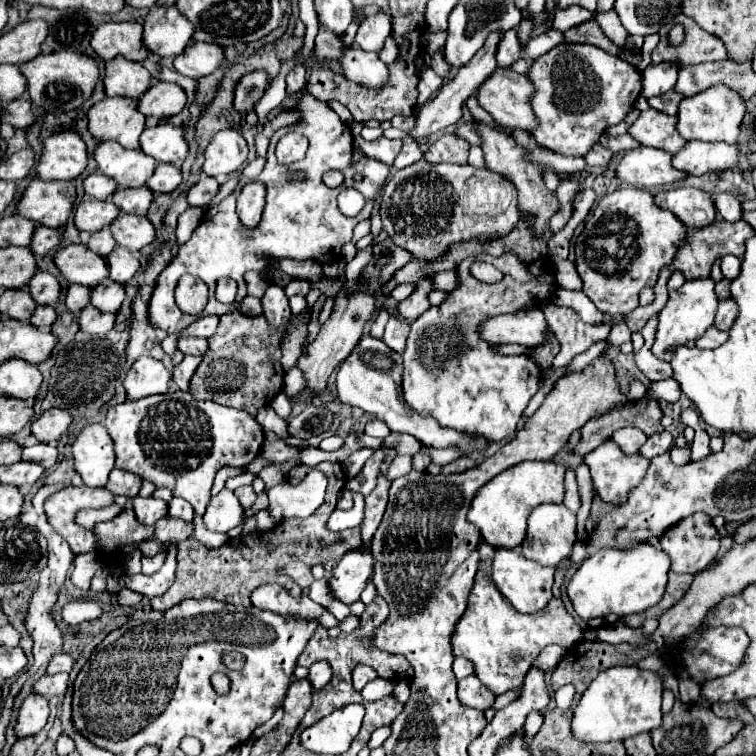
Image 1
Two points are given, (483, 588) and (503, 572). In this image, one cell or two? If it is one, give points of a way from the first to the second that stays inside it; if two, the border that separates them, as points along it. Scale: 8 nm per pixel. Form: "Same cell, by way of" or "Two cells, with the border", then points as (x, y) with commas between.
Two cells, with the border (496, 549), (496, 554), (493, 558), (492, 577), (498, 591), (509, 600), (517, 612), (532, 614), (543, 611), (554, 599)

